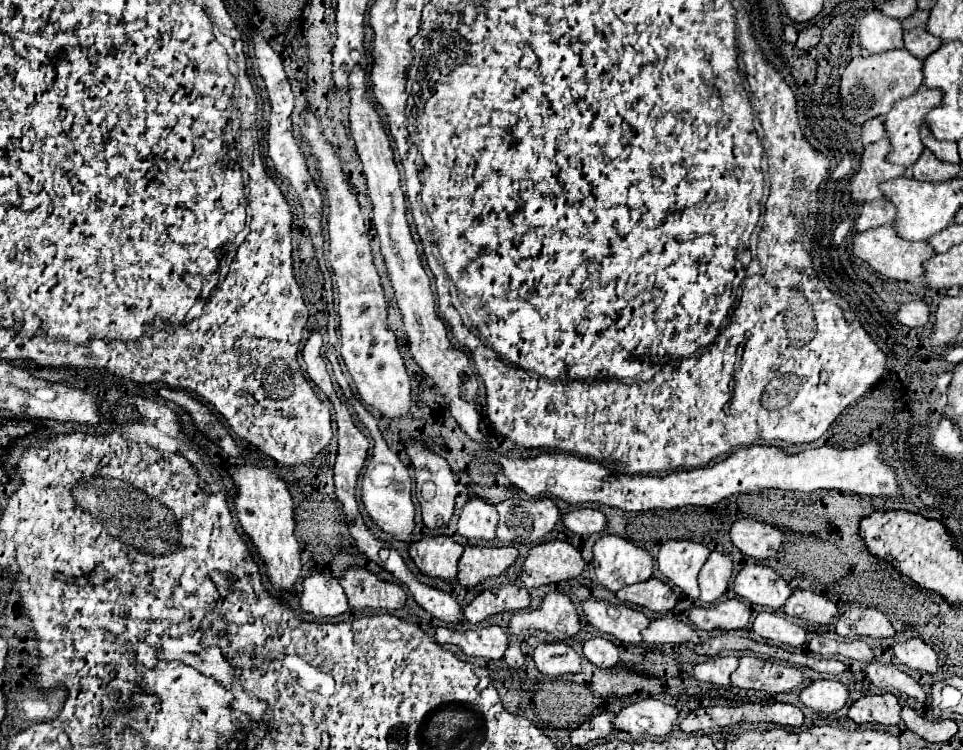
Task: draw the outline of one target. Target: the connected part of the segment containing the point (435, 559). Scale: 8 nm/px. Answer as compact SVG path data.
M424 536L420 542L410 546L410 558L424 576L456 582L458 560L464 546L452 542L448 536Z

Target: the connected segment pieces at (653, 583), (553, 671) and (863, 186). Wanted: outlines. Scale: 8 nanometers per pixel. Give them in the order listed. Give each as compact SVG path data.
M650 578L648 582L640 582L640 584L632 584L628 588L622 588L616 592L616 596L622 602L638 604L638 606L648 608L658 614L670 612L678 602L676 594L670 590L670 586L658 578Z
M564 642L540 644L534 650L534 662L536 662L538 672L544 676L576 674L582 670L582 658L574 652L572 646Z
M886 138L868 144L864 148L862 160L860 160L860 170L854 174L850 182L850 194L862 194L862 196L852 196L852 200L858 202L872 202L876 198L882 198L884 194L880 192L878 184L904 176L904 166L894 166L886 160L890 152L890 142Z

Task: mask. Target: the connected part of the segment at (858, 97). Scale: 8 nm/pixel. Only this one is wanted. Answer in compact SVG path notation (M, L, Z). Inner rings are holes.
M904 48L872 56L856 56L850 60L840 78L842 114L852 124L864 124L870 118L884 116L896 100L912 96L920 88L920 84L922 84L922 60L914 58Z

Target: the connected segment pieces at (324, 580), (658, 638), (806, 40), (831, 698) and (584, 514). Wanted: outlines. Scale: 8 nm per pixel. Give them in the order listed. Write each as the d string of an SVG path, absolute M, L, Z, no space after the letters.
M312 572L304 580L300 608L316 618L334 618L348 610L346 594L340 582L328 574Z
M674 618L652 620L650 626L642 632L642 638L648 644L686 644L686 642L698 644L700 642L700 636L692 626Z
M808 26L808 28L804 28L804 30L798 34L796 48L800 48L800 50L810 50L810 48L814 48L818 42L820 42L820 28Z
M816 680L800 692L800 702L814 712L834 714L848 702L848 688L836 680Z
M578 508L562 518L564 526L574 534L598 534L606 528L606 516L600 510Z

